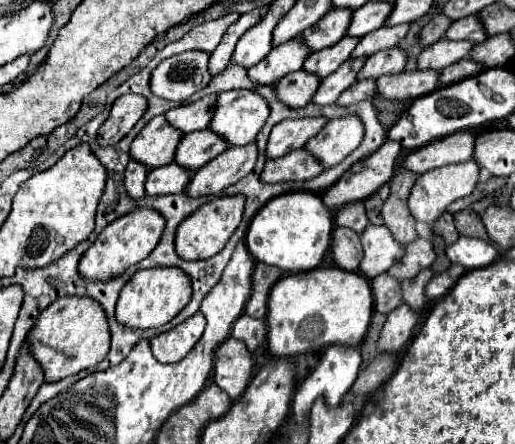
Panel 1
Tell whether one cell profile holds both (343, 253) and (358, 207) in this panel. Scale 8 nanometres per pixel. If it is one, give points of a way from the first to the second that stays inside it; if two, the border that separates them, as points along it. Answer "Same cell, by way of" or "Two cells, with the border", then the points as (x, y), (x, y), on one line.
Two cells, with the border (334, 226), (344, 227), (353, 230), (357, 235), (360, 235)

